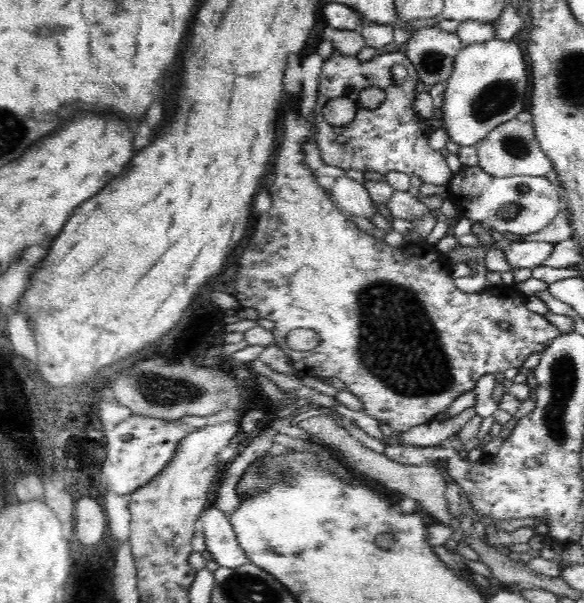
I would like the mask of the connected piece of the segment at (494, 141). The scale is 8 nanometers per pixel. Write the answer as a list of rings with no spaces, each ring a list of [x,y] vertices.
[[[512,118],[497,126],[476,144],[479,165],[482,171],[494,178],[509,178],[512,176],[545,176],[554,170],[552,161],[544,154],[535,135],[533,123],[522,123],[517,118]]]

